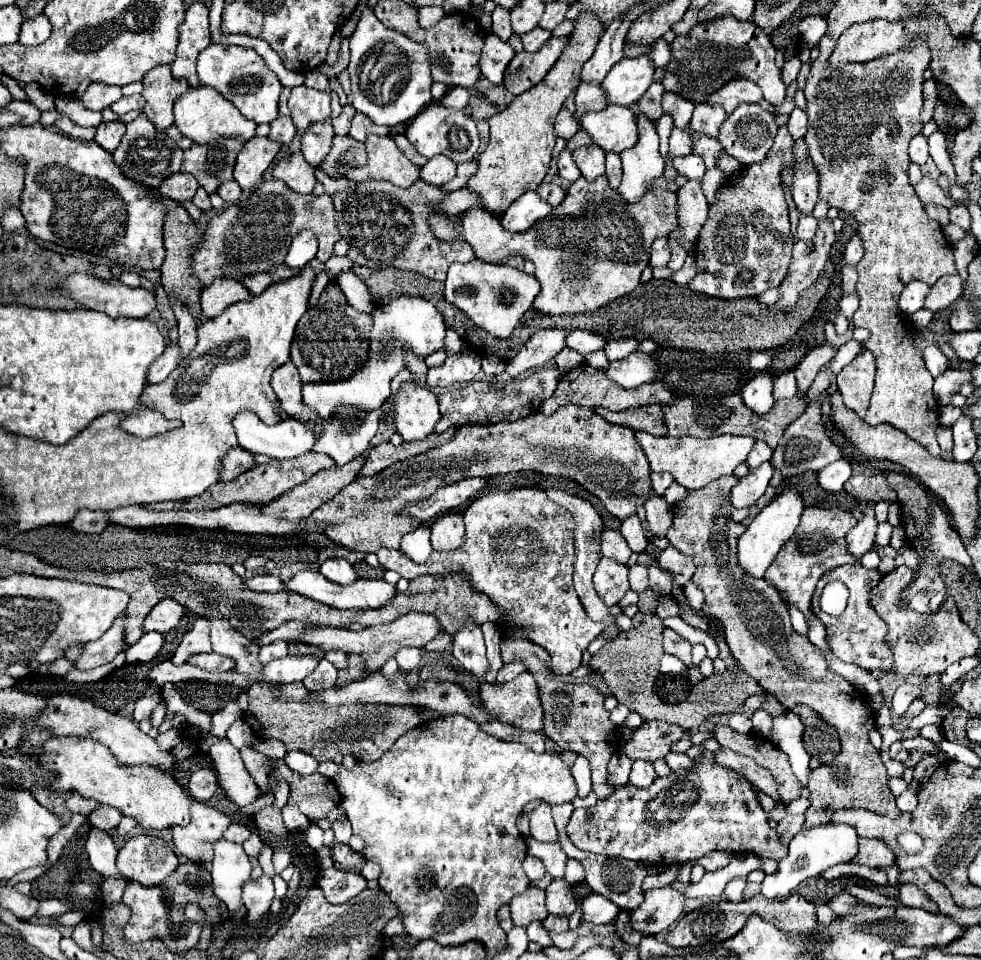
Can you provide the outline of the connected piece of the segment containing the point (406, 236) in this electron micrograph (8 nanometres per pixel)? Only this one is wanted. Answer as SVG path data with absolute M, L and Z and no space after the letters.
M417 179L411 187L401 189L387 181L365 181L351 183L351 187L333 197L335 219L339 223L339 233L349 241L349 257L357 265L371 269L407 269L417 271L429 279L443 281L449 265L467 263L475 255L465 241L439 241L429 225L427 217L431 213L429 203L441 203L445 193L439 187L427 185L423 179Z

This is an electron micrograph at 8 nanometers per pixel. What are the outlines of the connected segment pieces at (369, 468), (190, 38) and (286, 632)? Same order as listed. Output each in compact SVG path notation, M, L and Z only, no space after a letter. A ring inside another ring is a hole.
M449 427L447 431L443 431L441 435L437 433L431 433L427 435L425 439L421 441L411 441L411 443L401 443L399 447L391 445L391 443L383 443L383 445L377 445L377 447L371 447L369 451L365 451L365 465L361 469L359 475L365 475L365 477L371 477L371 475L377 475L381 473L383 469L387 469L389 465L397 463L397 461L405 461L409 457L415 457L415 455L421 455L433 447L439 447L447 441L451 441L455 435L459 433L459 429L455 427Z
M193 3L187 9L187 17L179 27L179 45L177 57L173 61L173 77L187 79L191 87L199 87L195 63L201 49L209 47L211 31L209 31L209 9L203 3Z
M290 621L278 629L263 634L255 639L254 642L261 648L275 640L283 640L286 642L295 641L308 627L308 624L299 621Z

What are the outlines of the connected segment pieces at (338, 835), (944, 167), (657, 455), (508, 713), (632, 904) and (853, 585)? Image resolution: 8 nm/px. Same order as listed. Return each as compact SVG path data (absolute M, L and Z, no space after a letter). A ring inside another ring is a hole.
M335 821L331 829L335 831L335 841L337 843L349 843L349 839L351 839L351 825L349 823Z
M935 131L929 137L929 153L933 157L933 161L937 163L939 171L943 171L945 175L949 175L951 185L955 185L955 173L953 173L953 165L949 161L949 151L947 151L947 141L945 135L941 131Z
M637 431L635 437L649 459L651 471L659 473L669 471L675 477L675 481L687 489L701 489L723 475L733 475L737 465L741 465L747 459L749 451L755 445L755 439L733 435L695 439L695 437L653 437L649 433Z
M521 673L509 683L481 683L481 703L503 723L525 731L543 731L543 707L533 675Z
M565 831L559 833L559 843L563 847L563 851L567 853L567 857L573 857L577 861L583 863L585 867L585 881L589 883L589 887L593 889L593 893L599 893L603 897L607 897L609 901L613 901L615 905L619 905L625 911L633 911L643 903L643 891L641 891L641 881L647 875L643 863L629 863L627 859L613 859L611 867L609 867L609 859L605 859L605 855L593 855L593 853L585 853L577 847L573 847L573 843L569 843Z
M853 563L853 565L841 565L841 567L835 567L833 571L827 571L817 587L815 587L815 593L813 593L813 601L811 601L811 609L813 613L817 613L817 617L823 621L825 629L827 629L827 643L829 647L833 649L833 653L845 661L845 663L855 663L859 665L861 669L867 669L867 671L881 671L881 673L887 673L893 669L893 651L889 647L889 643L885 643L885 621L877 615L877 611L873 611L873 605L869 605L869 595L873 591L873 587L877 587L877 583L881 581L881 573L879 571L869 571L865 567L861 567L861 563ZM829 581L841 581L847 585L849 589L849 603L847 603L847 609L841 617L831 617L827 615L821 607L819 607L819 597L821 597L821 591L823 587L829 583Z

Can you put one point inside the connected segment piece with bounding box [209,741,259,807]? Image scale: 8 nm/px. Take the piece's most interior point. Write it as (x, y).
(231, 773)

